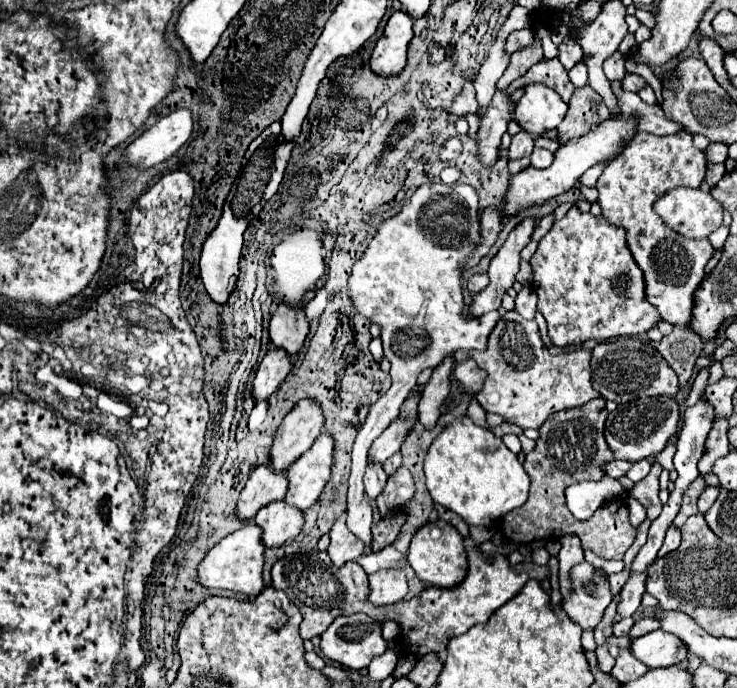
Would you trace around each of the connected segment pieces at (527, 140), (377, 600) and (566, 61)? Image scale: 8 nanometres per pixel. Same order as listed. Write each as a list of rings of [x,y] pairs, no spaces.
[[[520,131],[512,137],[512,145],[508,149],[508,157],[510,159],[522,159],[522,157],[530,157],[530,153],[534,151],[534,139],[530,133]]]
[[[384,569],[368,575],[370,581],[370,595],[368,599],[374,605],[390,605],[404,599],[408,593],[406,571],[402,569]]]
[[[566,37],[564,43],[558,47],[558,59],[562,61],[562,65],[564,65],[566,71],[570,71],[574,65],[578,65],[582,61],[582,57],[584,57],[582,49],[570,37]]]

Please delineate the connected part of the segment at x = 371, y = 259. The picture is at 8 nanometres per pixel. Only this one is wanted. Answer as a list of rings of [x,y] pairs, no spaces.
[[[468,183],[420,185],[394,217],[378,225],[368,249],[352,267],[348,281],[352,307],[356,313],[368,317],[370,323],[380,325],[384,355],[392,363],[392,387],[372,405],[352,449],[348,527],[366,545],[372,541],[372,507],[366,501],[362,479],[372,441],[398,417],[402,401],[416,387],[416,379],[424,369],[436,367],[446,355],[458,349],[486,349],[490,329],[494,329],[494,321],[500,317],[500,311],[470,317],[462,305],[464,261],[472,257],[482,239],[480,213],[478,193]]]

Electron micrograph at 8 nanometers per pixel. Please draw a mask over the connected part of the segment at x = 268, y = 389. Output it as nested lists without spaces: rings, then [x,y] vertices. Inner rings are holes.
[[[272,349],[266,353],[266,357],[260,361],[254,383],[252,383],[252,397],[256,401],[268,401],[280,387],[280,383],[286,379],[292,363],[286,353],[280,349]]]

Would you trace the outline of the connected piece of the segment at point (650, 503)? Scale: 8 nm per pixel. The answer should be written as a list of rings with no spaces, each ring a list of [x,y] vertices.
[[[652,467],[650,473],[648,473],[648,477],[644,481],[638,481],[634,485],[634,489],[630,491],[630,497],[638,499],[646,507],[648,519],[656,519],[660,515],[660,511],[662,511],[662,503],[658,499],[658,493],[660,493],[658,477],[660,477],[660,473],[662,473],[662,469]]]

